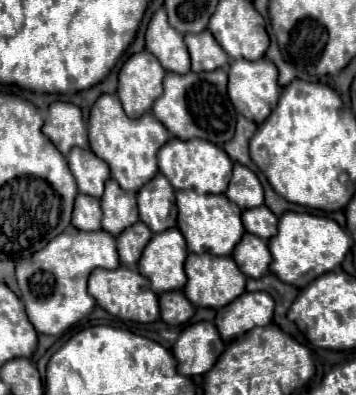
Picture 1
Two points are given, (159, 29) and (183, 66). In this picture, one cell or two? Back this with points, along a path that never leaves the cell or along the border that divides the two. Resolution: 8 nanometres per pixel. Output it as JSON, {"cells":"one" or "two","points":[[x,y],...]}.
{"cells":"one","points":[[167,64]]}

